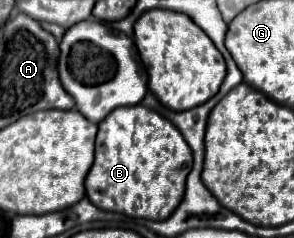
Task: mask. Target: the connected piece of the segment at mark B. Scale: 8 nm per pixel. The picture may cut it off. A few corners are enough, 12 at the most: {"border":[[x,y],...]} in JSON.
{"border":[[149,107],[99,123],[89,201],[163,221],[193,155]]}

